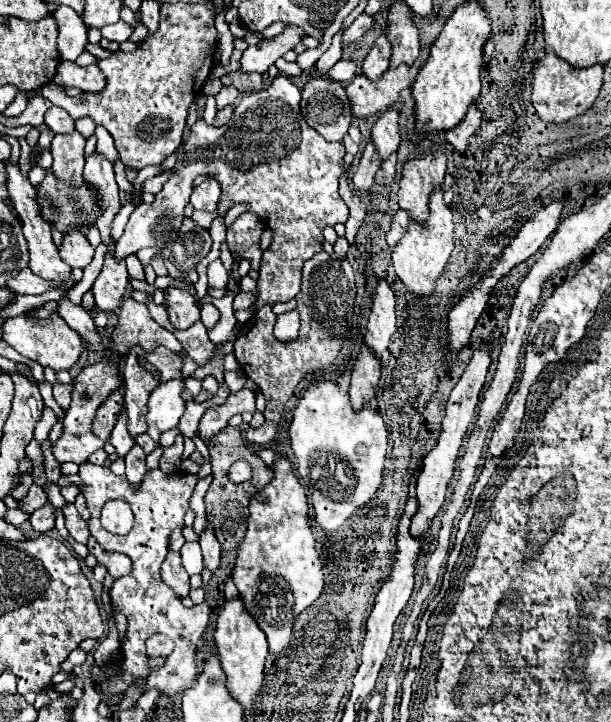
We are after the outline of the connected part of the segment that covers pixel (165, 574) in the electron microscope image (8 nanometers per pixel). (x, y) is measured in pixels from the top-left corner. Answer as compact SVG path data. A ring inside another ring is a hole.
M168 552L166 560L162 564L162 580L166 584L190 584L188 574L180 560L180 552Z

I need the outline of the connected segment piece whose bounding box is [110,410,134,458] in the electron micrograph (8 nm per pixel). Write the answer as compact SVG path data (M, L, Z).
M122 410L118 424L114 426L114 432L110 436L110 444L116 448L116 456L118 458L126 458L126 454L132 450L134 440L130 438L130 434L126 432L126 410Z

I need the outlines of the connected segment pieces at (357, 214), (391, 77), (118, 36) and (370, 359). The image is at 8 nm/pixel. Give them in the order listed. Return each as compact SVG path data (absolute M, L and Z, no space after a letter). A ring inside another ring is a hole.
M344 172L342 178L340 178L340 196L342 196L342 200L346 202L346 206L350 208L350 218L348 218L348 222L346 222L346 240L352 244L358 228L360 228L362 222L364 222L366 204L364 204L364 200L358 196L358 192L354 192L354 190L350 188L350 184L348 184L348 174L346 174L346 172Z
M400 64L398 68L388 68L378 80L368 80L364 74L356 76L346 86L348 98L352 102L352 112L358 116L370 116L394 106L400 98L400 92L410 86L410 80L406 76L406 64Z
M118 20L116 24L102 28L102 38L106 38L106 40L114 40L114 42L124 42L124 40L130 38L132 30L134 30L132 26L128 26L126 22Z
M362 346L354 362L350 382L350 402L354 410L360 410L364 402L376 396L378 382L380 382L380 360L368 346Z

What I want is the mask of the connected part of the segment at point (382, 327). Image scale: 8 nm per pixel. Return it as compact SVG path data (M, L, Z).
M386 278L378 280L376 292L374 292L374 304L368 318L368 332L366 332L366 344L374 348L376 356L380 356L396 332L396 312L394 312L394 290L386 282Z

